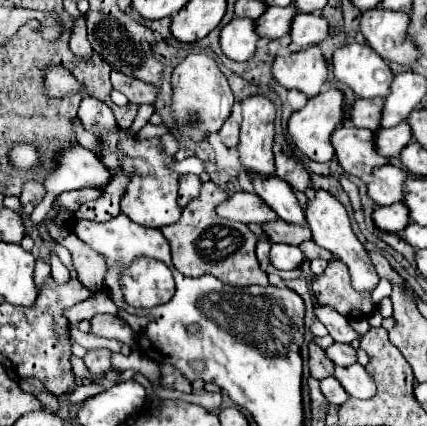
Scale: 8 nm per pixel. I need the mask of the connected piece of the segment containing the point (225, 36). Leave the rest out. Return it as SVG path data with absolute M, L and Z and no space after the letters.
M234 17L220 33L222 53L232 61L248 61L254 55L258 35L254 31L254 21Z

